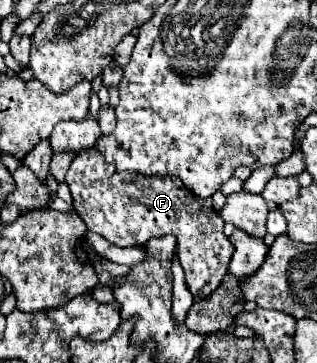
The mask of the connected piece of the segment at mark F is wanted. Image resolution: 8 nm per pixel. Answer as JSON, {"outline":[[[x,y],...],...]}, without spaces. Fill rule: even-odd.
{"outline":[[[86,149],[74,157],[66,173],[66,183],[74,197],[74,209],[78,209],[90,231],[96,231],[116,247],[146,245],[152,237],[172,233],[177,239],[175,253],[192,295],[202,299],[218,289],[228,271],[234,245],[222,231],[224,221],[218,211],[202,207],[178,177],[144,177],[130,171],[116,173],[114,165],[104,163],[104,157],[96,149]]]}

